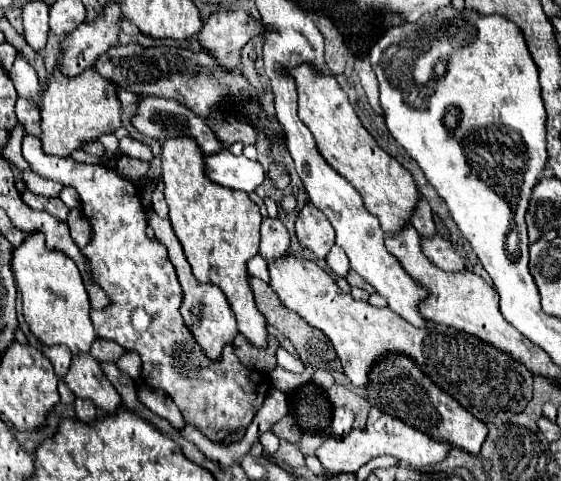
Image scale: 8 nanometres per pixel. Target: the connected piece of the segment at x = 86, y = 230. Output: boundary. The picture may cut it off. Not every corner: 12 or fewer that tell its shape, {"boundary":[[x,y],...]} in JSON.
{"boundary":[[78,207],[70,209],[66,225],[82,249],[90,241],[90,223]]}

